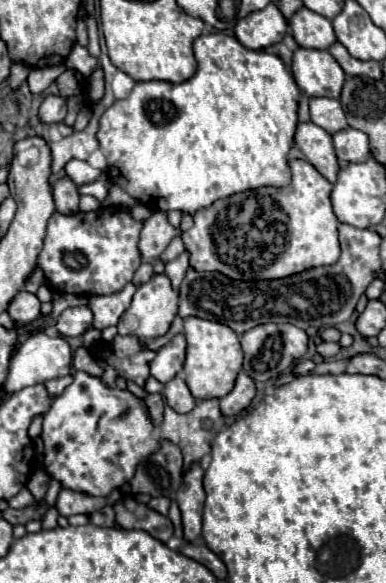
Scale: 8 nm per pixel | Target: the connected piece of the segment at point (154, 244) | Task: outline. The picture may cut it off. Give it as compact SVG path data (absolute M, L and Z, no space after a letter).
M156 210L144 224L142 224L142 232L140 232L140 240L138 240L138 250L144 262L152 262L156 260L166 246L170 244L170 240L178 234L178 230L168 222L166 212Z

